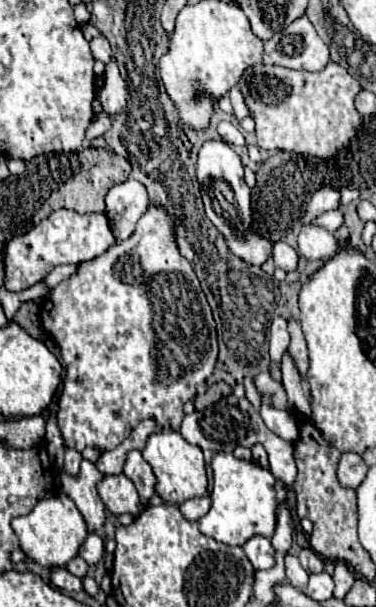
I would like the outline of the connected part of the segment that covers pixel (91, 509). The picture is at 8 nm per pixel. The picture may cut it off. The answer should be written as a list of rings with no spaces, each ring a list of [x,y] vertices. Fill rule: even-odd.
[[[82,460],[80,472],[76,476],[60,472],[60,478],[58,478],[60,490],[68,498],[72,498],[72,502],[78,506],[90,532],[102,528],[102,524],[104,524],[106,508],[104,508],[104,504],[98,496],[98,490],[96,490],[96,484],[102,478],[104,476],[98,472],[98,468],[94,468],[94,464],[88,460]]]

